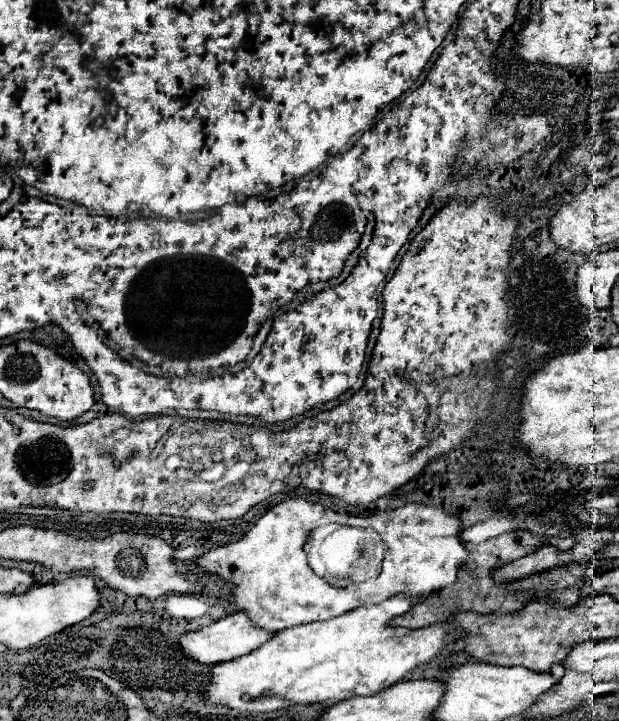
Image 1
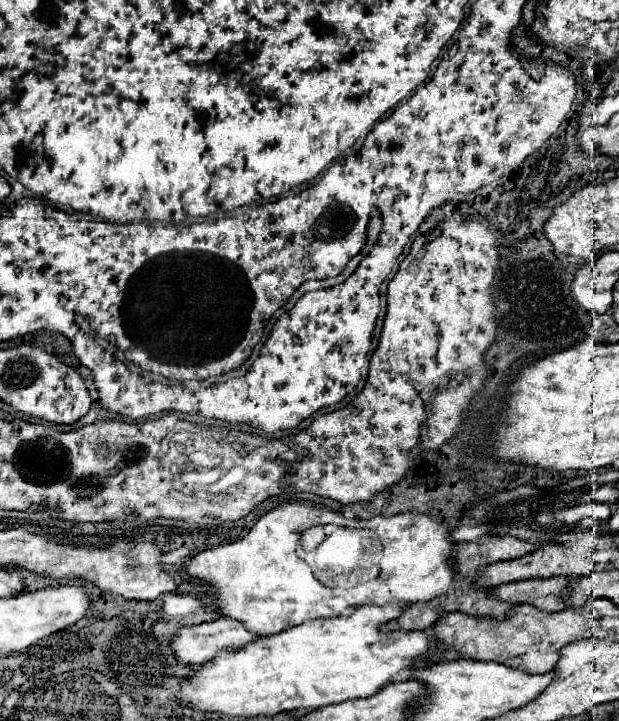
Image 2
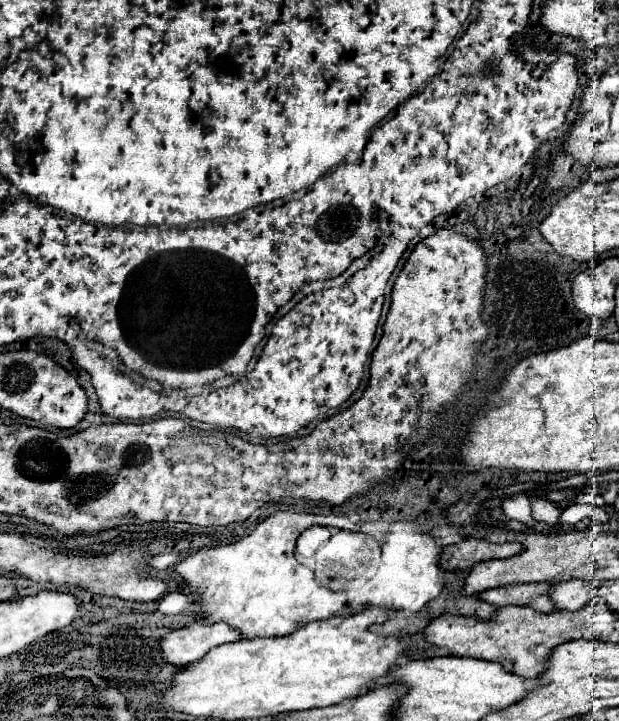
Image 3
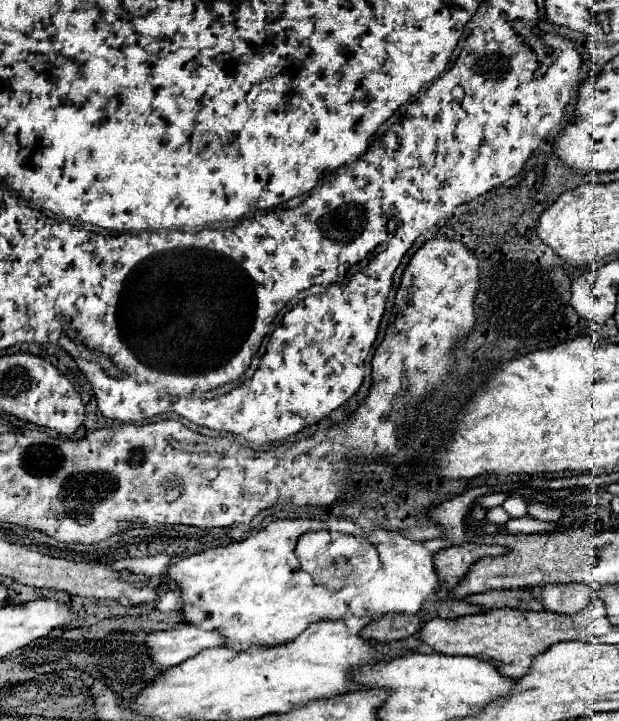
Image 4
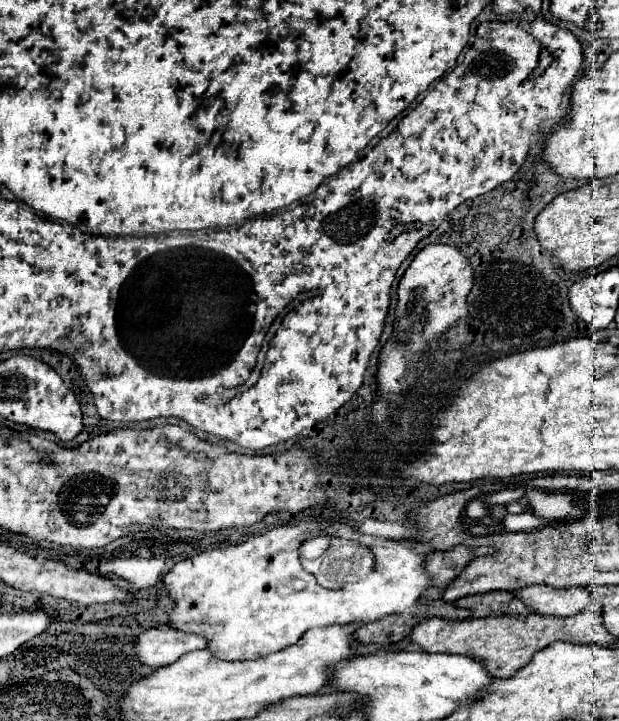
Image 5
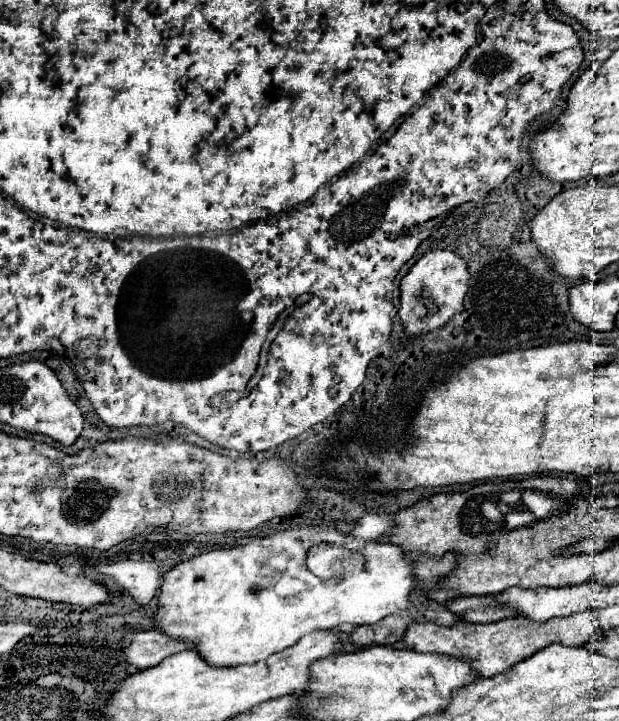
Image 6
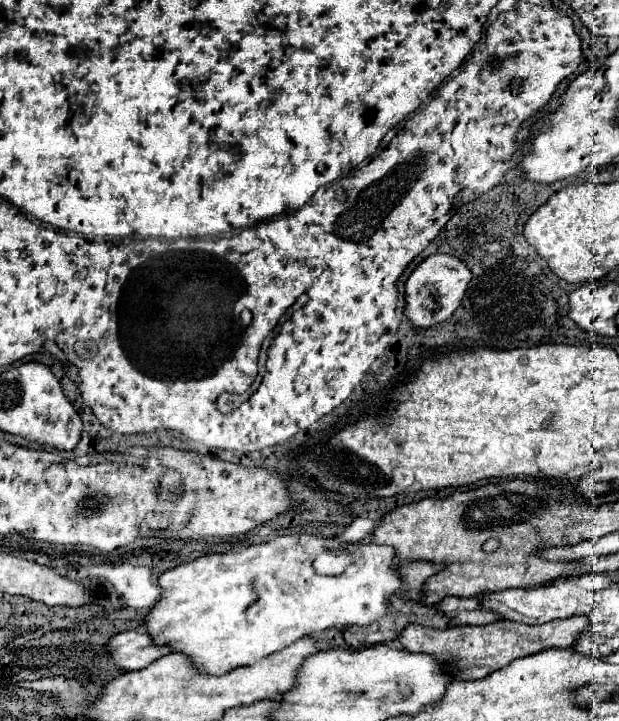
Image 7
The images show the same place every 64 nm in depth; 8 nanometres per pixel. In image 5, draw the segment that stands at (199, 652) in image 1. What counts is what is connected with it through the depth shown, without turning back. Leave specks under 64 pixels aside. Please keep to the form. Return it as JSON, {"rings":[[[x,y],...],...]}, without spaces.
{"rings":[[[170,626],[146,630],[134,640],[134,644],[136,644],[134,652],[138,660],[150,668],[166,666],[178,660],[186,652],[206,648],[206,640],[202,636],[178,632]]]}

